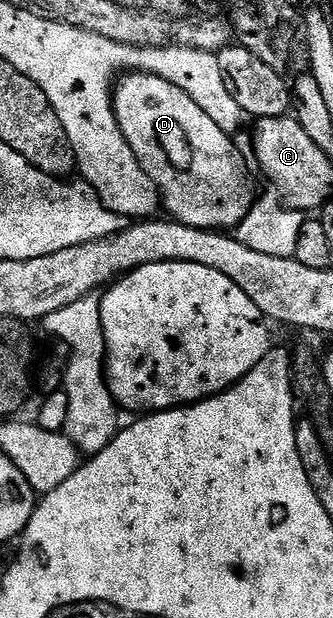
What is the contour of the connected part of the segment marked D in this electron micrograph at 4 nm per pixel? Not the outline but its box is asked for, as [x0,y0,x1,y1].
[112,72,257,230]

